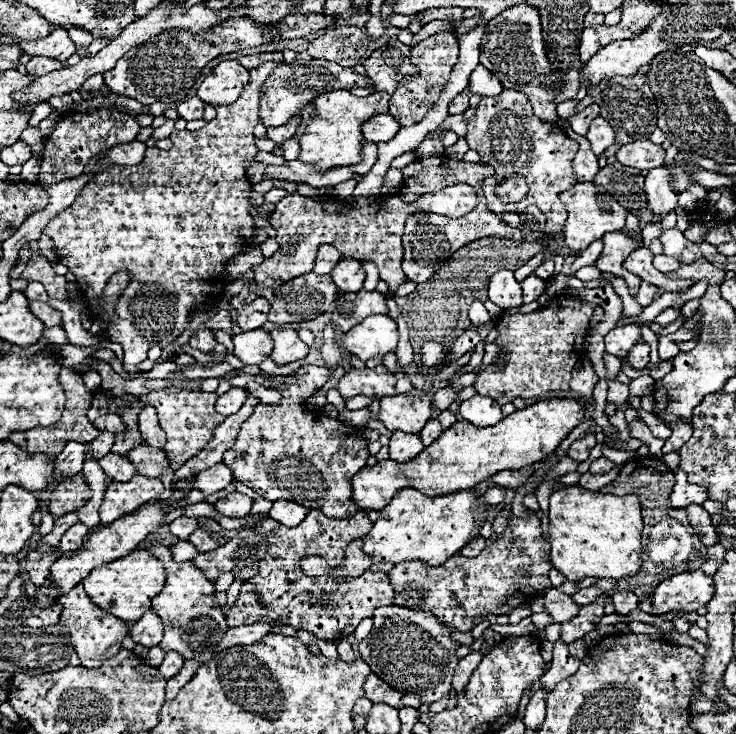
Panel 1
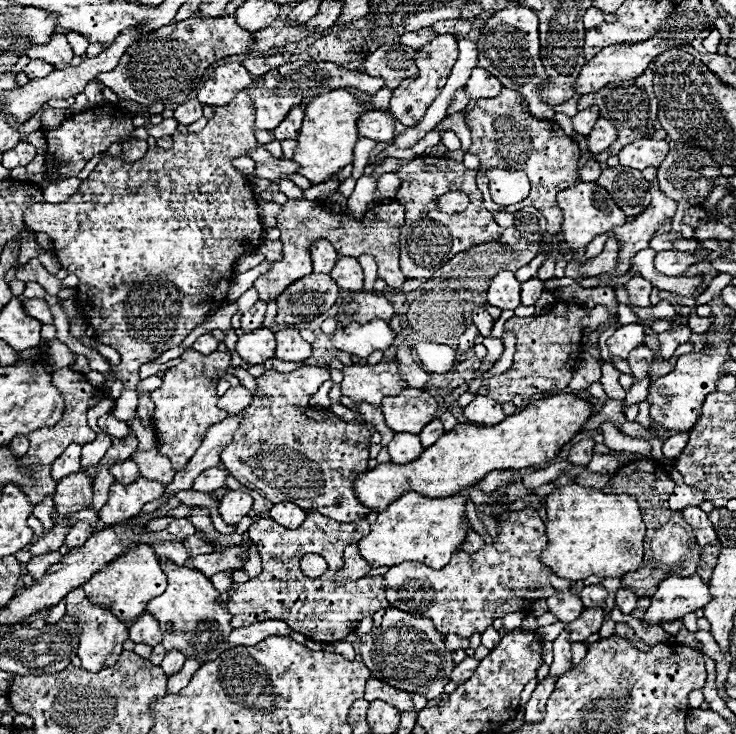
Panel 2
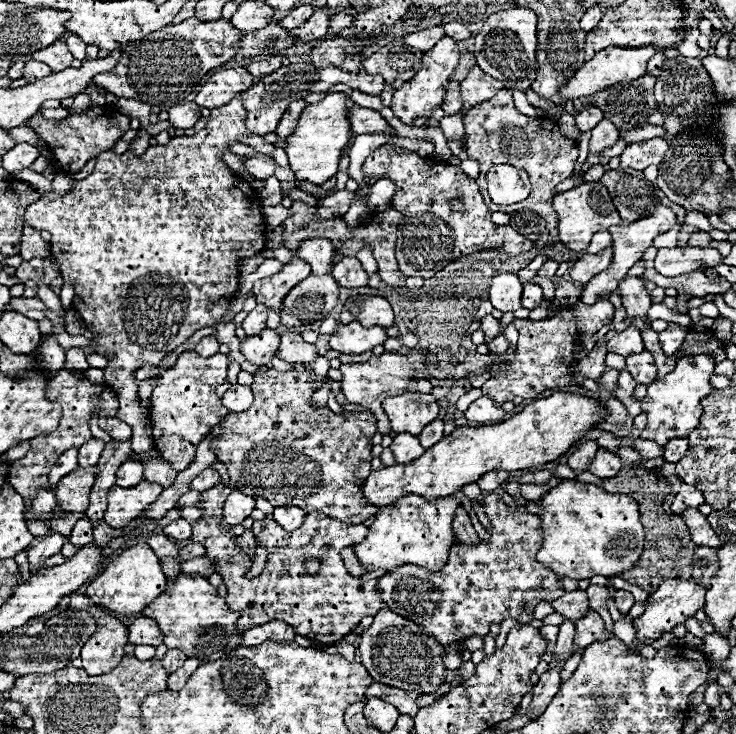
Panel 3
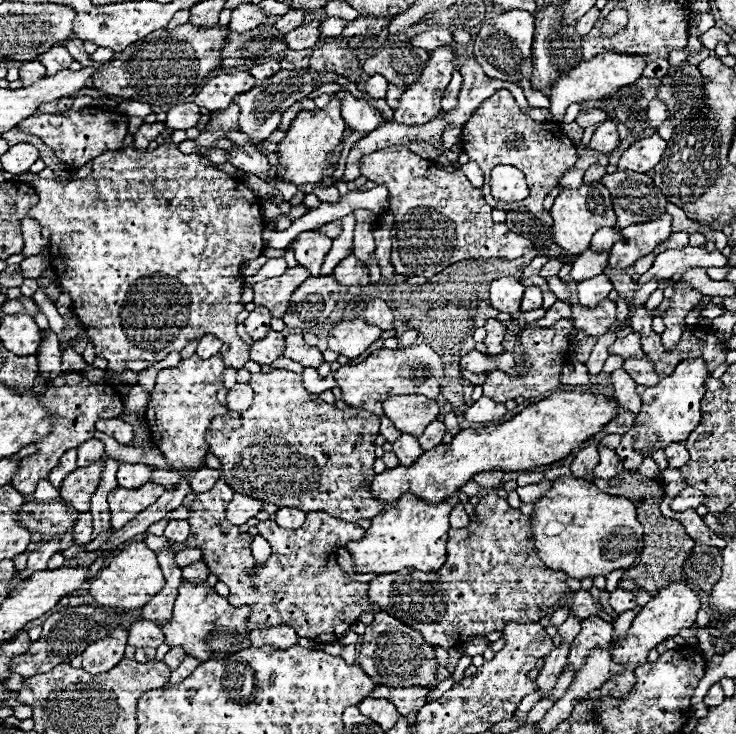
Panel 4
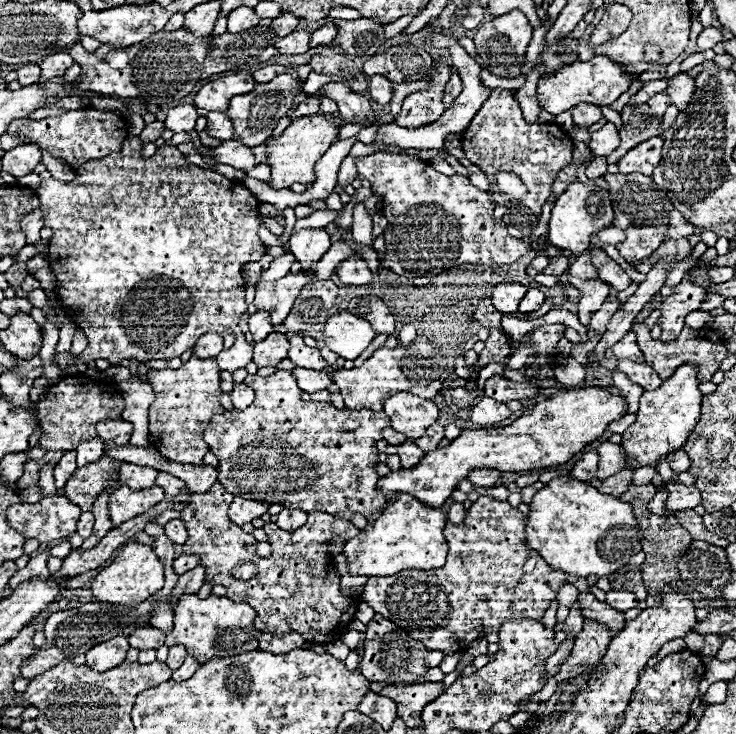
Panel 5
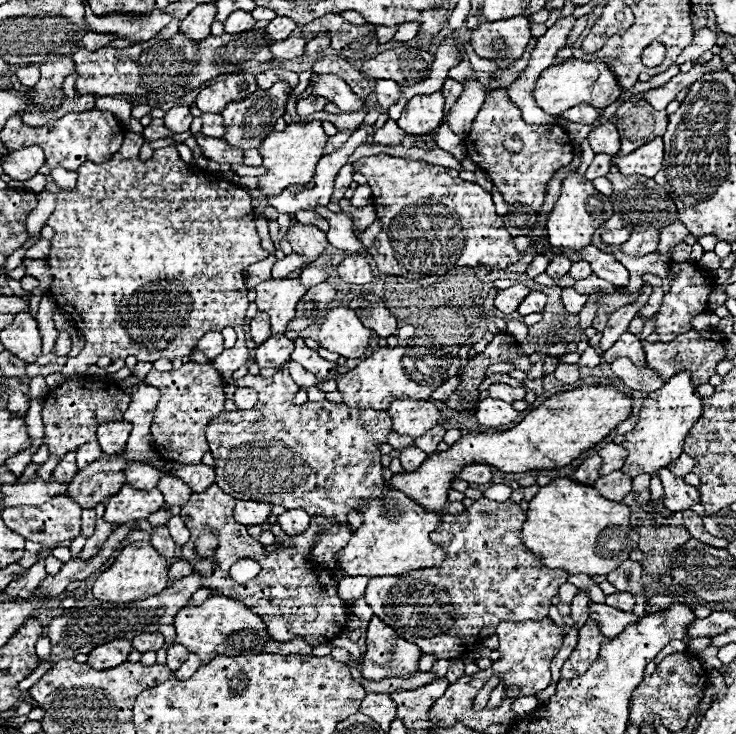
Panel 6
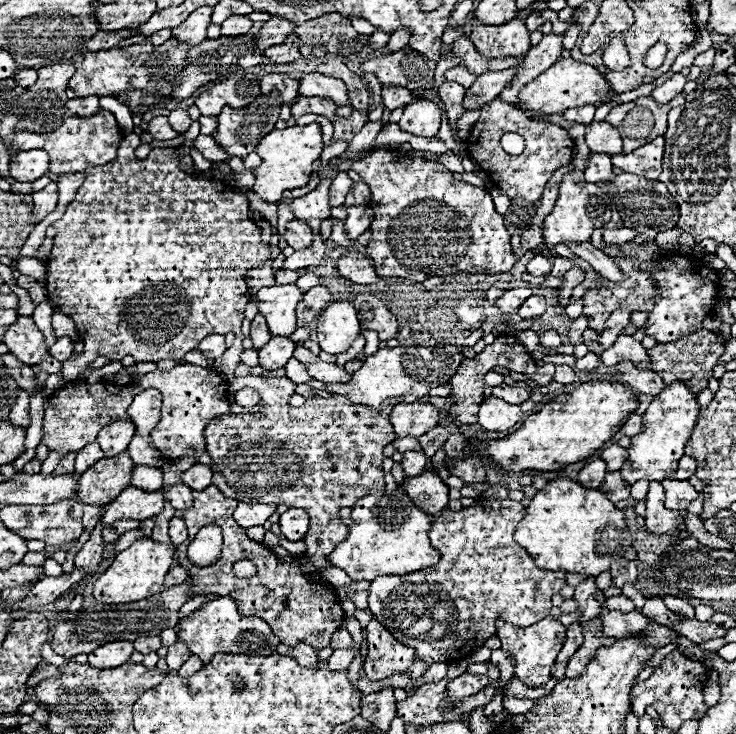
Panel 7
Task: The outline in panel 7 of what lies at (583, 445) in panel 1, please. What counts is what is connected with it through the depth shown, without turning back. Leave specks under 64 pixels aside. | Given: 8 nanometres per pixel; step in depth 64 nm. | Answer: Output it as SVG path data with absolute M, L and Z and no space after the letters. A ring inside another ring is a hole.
M594 460L586 468L580 470L578 482L586 488L596 488L598 490L604 482L604 476L606 476L606 464L602 460Z

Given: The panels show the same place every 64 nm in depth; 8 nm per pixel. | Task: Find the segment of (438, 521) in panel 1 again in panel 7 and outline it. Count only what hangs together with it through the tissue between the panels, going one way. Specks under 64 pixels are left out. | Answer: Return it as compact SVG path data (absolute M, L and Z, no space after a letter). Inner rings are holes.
M384 490L384 494L370 494L368 498L360 498L356 506L352 508L352 524L348 526L348 536L344 542L336 546L336 550L330 554L330 564L336 568L342 568L352 580L368 580L372 582L376 576L404 576L410 572L426 570L430 566L436 566L440 560L440 552L430 546L428 530L432 524L432 516L422 512L414 506L414 502L402 492L402 490Z

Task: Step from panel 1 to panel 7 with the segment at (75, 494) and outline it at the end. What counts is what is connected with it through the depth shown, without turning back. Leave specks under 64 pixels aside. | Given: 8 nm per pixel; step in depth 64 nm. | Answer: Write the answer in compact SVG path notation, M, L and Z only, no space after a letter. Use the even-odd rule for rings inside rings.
M128 452L118 454L116 458L102 458L84 474L80 474L76 494L84 504L104 506L128 488L132 482L132 470L134 462L128 458Z

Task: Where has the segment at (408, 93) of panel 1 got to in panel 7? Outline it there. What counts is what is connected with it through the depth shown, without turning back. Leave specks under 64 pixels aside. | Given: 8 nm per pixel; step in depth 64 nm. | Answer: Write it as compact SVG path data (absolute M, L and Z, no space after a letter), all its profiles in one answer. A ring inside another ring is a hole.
M418 100L404 108L404 114L398 122L400 130L422 136L422 138L436 138L440 130L440 108L432 100Z

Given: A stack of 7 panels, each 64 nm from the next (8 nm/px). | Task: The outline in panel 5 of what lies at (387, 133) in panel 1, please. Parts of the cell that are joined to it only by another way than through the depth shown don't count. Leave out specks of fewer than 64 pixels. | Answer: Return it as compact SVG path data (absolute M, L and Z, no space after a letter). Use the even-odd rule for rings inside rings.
M328 82L328 84L324 84L320 88L320 94L332 98L338 104L340 116L346 118L348 122L354 122L354 124L366 122L368 116L372 114L370 102L362 94L352 92L350 88L346 88L340 82Z

